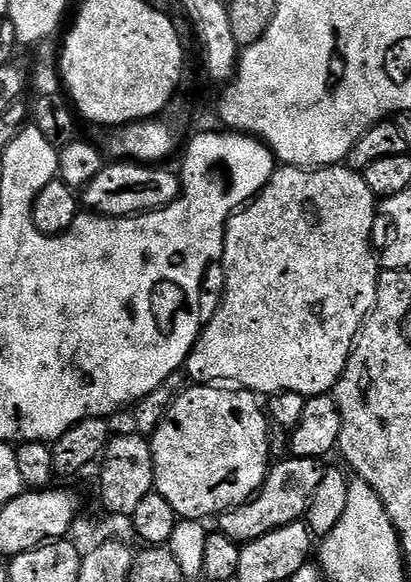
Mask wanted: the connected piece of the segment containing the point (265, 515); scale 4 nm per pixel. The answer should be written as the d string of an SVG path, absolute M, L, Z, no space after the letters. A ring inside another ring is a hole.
M291 455L285 457L285 461L280 461L277 465L275 462L269 468L262 487L249 501L243 501L242 504L235 505L232 509L219 514L219 533L226 535L230 540L235 541L237 545L242 546L248 545L254 539L262 539L262 535L270 535L270 531L278 531L278 527L286 527L295 521L305 520L308 508L310 507L310 499L314 499L314 490L322 479L325 466L315 457L294 457Z

